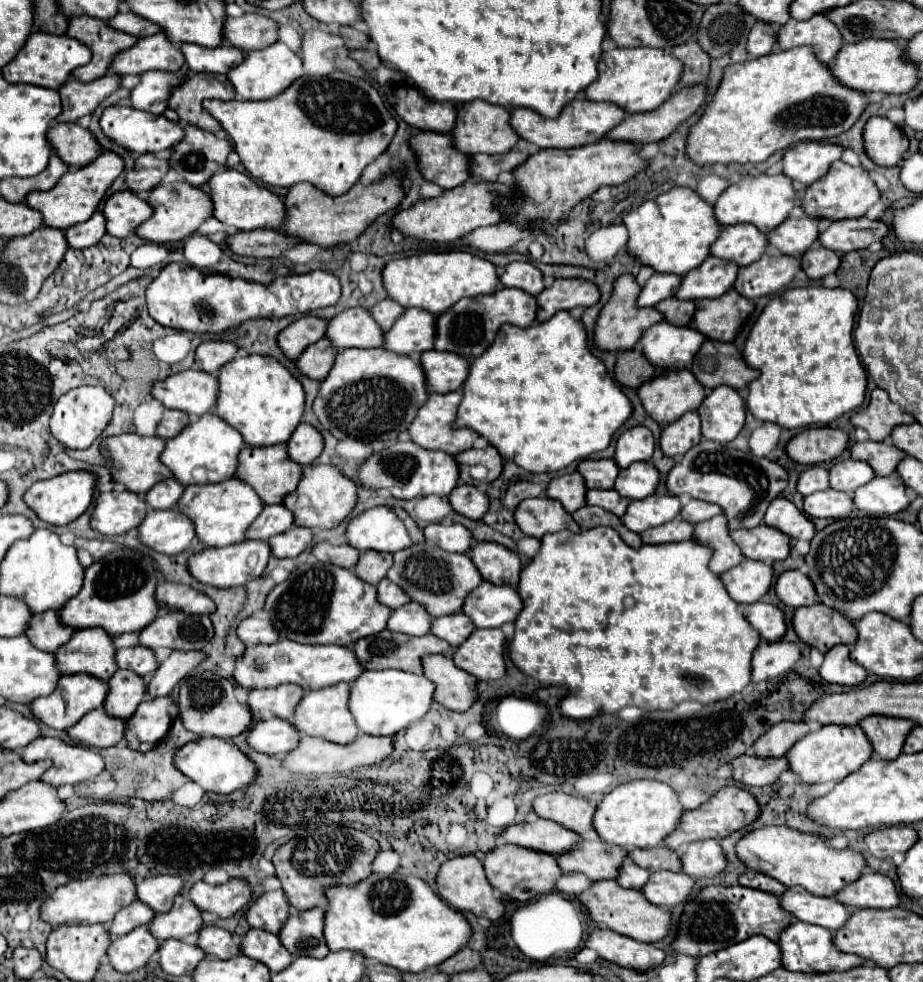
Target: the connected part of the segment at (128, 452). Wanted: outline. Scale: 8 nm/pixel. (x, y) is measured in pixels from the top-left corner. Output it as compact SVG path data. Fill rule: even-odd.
M124 433L124 435L116 435L116 437L108 437L104 447L110 449L114 479L118 483L124 483L126 489L130 489L134 493L146 493L158 481L172 477L170 469L166 469L160 461L162 449L166 447L166 441L162 437L142 437L138 433Z

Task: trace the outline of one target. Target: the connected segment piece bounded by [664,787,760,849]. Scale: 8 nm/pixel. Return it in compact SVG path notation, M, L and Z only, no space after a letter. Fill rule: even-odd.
M722 787L720 791L716 791L706 803L702 803L698 809L686 811L682 815L682 821L678 823L678 829L674 829L674 833L670 833L670 837L666 837L666 847L676 849L682 843L692 843L692 841L702 841L702 839L724 839L730 833L750 825L760 813L758 801L756 797L742 789L742 787Z

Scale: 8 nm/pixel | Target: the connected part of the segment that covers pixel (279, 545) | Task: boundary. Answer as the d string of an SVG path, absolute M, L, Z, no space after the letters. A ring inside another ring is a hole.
M292 527L286 533L274 535L268 539L274 557L298 557L312 543L312 529L308 527Z

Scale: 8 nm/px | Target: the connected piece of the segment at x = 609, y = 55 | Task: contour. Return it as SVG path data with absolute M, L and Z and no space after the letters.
M636 47L636 49L610 49L600 55L598 61L598 79L584 89L588 101L606 101L622 107L628 115L652 111L660 107L678 85L678 77L682 73L682 63L670 57L664 49L652 47Z

